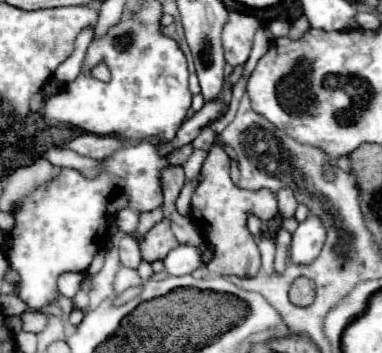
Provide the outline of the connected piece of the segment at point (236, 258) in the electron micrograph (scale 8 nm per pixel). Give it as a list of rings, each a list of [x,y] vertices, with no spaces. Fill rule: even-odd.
[[[212,145],[202,169],[200,169],[200,181],[194,187],[192,193],[192,207],[190,207],[190,219],[196,221],[198,231],[204,235],[206,243],[212,247],[214,257],[208,263],[210,275],[222,275],[222,277],[256,277],[260,271],[260,251],[246,227],[246,217],[257,209],[257,217],[268,221],[276,216],[278,207],[276,199],[270,191],[244,191],[236,187],[230,181],[228,175],[228,155],[224,149]]]

